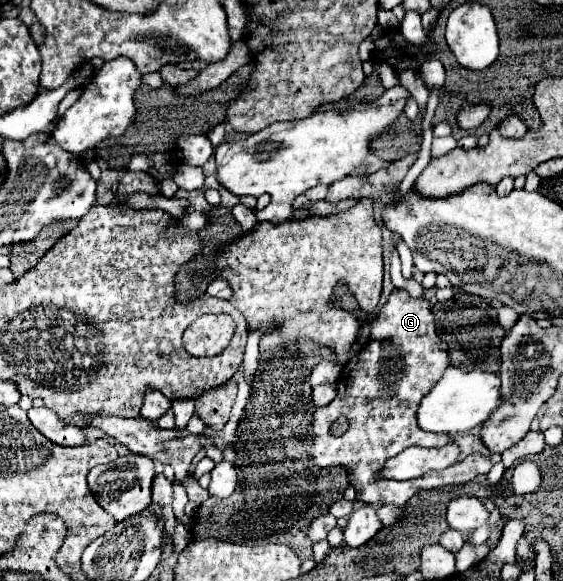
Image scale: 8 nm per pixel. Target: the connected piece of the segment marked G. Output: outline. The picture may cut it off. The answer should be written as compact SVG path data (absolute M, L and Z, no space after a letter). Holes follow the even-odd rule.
M405 289L395 291L371 325L369 345L345 363L337 381L337 397L329 405L317 407L313 413L309 461L321 469L343 465L349 473L349 483L357 491L357 501L369 505L405 505L421 489L463 485L493 467L489 457L471 453L459 461L457 467L425 473L413 481L391 481L383 477L381 469L387 459L399 451L411 445L442 447L450 440L445 434L423 431L417 423L421 399L435 387L449 365L447 343L439 339L429 307L425 299L415 299ZM339 415L347 417L349 429L345 435L337 437L331 435L329 427Z

